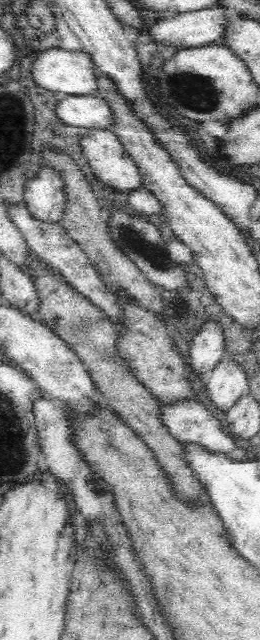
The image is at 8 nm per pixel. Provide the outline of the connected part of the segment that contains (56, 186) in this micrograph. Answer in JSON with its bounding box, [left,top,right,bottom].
[23,166,65,223]

